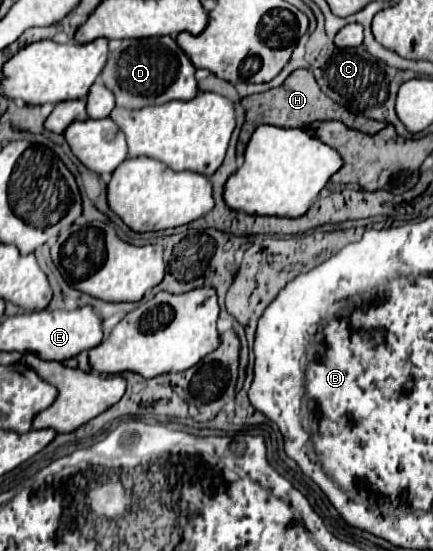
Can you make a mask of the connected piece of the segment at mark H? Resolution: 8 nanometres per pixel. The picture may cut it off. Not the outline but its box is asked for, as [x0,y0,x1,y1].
[239,69,385,153]

